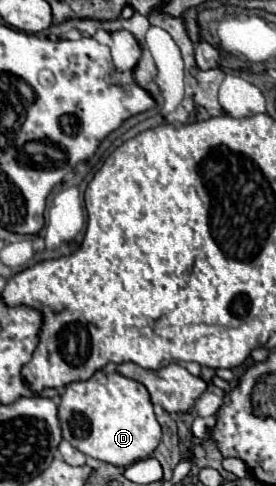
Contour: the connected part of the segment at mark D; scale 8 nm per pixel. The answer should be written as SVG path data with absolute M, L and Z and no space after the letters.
M99 370L89 380L67 384L59 404L59 422L63 438L77 450L123 468L149 458L161 441L161 425L153 414L147 388L119 372Z

